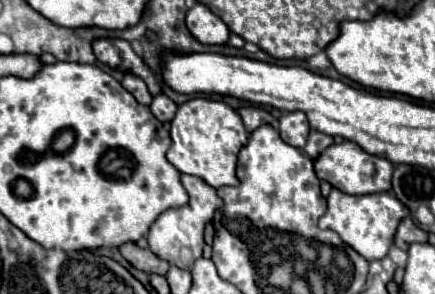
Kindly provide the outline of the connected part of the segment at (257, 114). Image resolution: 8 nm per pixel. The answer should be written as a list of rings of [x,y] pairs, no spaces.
[[[243,107],[243,109],[239,109],[239,115],[249,133],[253,133],[261,125],[273,123],[273,115],[269,111],[265,111],[263,107]]]

